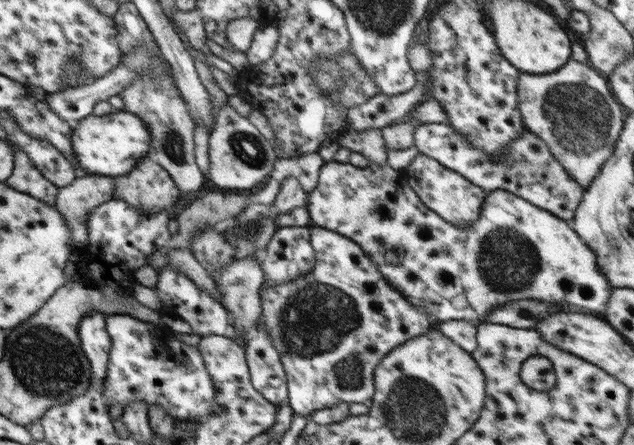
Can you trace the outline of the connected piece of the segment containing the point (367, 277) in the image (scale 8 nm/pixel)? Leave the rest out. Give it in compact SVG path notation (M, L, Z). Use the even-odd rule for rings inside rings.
M314 224L309 230L316 257L315 268L304 277L286 284L262 284L262 314L255 325L266 327L266 331L272 337L272 345L280 353L280 361L286 373L286 404L292 407L293 413L307 419L312 416L312 411L330 408L340 402L369 403L375 393L373 382L376 365L400 342L426 332L430 326L426 315L422 316L416 305L404 299L404 295L384 279L377 265L364 253L360 245L338 231L334 232Z

